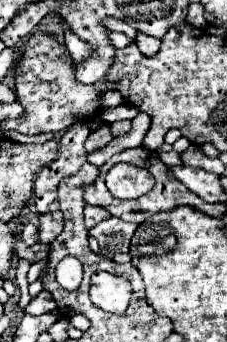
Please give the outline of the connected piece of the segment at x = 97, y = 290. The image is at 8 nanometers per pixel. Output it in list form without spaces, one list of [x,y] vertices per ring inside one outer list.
[[[98,272],[92,276],[90,298],[98,308],[114,314],[124,314],[130,296],[132,296],[132,286],[126,278],[108,272]]]

